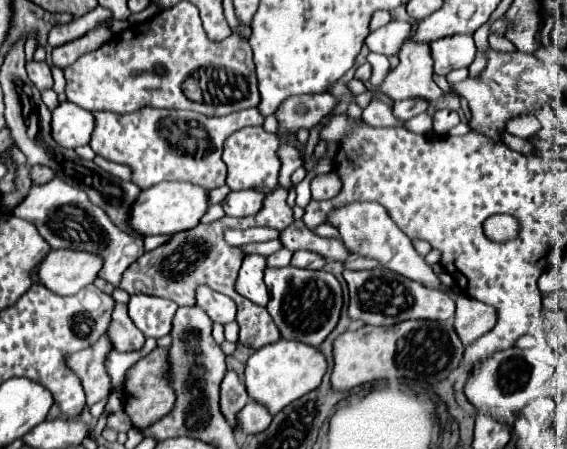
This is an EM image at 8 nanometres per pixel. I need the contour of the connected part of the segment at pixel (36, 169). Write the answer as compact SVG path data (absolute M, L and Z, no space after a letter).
M30 166L30 180L32 184L44 184L50 182L56 174L46 166Z

